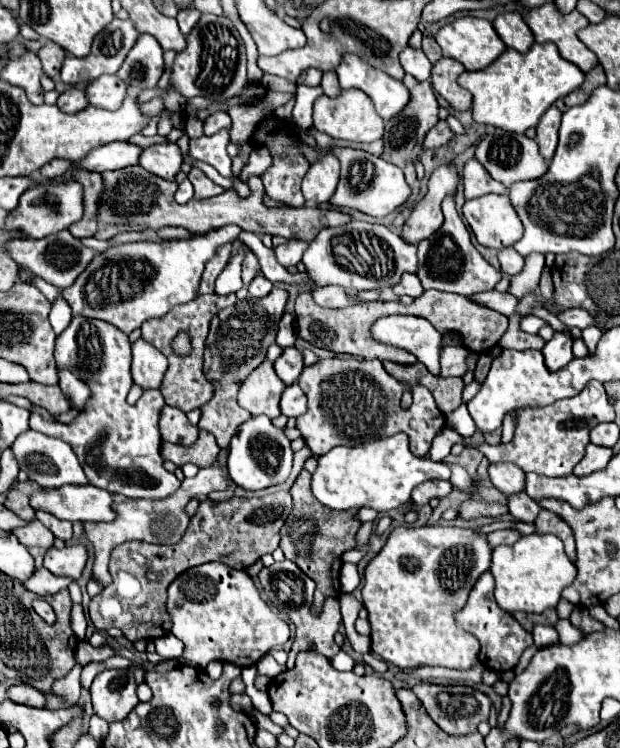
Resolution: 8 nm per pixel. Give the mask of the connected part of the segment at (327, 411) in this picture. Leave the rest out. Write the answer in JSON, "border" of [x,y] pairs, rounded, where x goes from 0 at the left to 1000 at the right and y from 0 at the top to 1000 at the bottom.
{"border":[[[537,476],[537,479],[521,479],[511,481],[505,489],[489,492],[479,513],[498,532],[498,548],[479,559],[479,572],[505,604],[505,610],[527,607],[540,596],[579,596],[582,591],[608,588],[608,586],[624,586],[640,578],[656,578],[660,583],[660,599],[666,602],[669,610],[689,610],[698,586],[718,572],[718,553],[705,545],[695,524],[682,516],[666,519],[666,540],[653,548],[644,540],[647,532],[647,513],[627,503],[611,481],[585,481],[576,476]]]}

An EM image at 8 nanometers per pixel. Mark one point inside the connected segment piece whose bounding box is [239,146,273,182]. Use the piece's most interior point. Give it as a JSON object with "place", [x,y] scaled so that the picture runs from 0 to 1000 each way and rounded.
{"place":[419,213]}

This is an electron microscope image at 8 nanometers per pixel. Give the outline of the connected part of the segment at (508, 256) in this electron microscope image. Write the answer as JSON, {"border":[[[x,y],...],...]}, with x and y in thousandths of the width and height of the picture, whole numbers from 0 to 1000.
{"border":[[[827,332],[808,334],[805,337],[805,350],[808,350],[808,361],[821,369],[831,369],[847,358],[847,345],[840,340],[834,340]]]}

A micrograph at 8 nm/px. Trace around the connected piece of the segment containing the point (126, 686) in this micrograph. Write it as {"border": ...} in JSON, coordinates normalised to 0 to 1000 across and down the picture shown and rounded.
{"border":[[[169,896],[150,909],[150,949],[169,965],[195,965],[224,941],[221,914],[208,896]]]}

